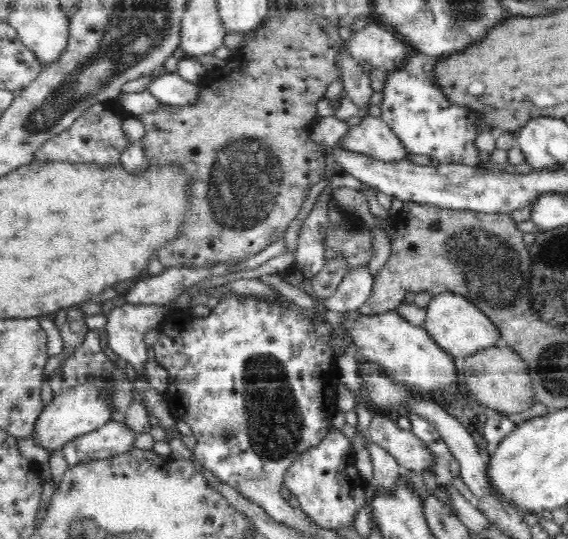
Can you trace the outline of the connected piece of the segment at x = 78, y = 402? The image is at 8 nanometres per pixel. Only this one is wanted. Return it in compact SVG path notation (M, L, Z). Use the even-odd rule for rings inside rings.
M94 382L78 385L74 388L64 388L64 391L58 397L54 397L36 421L32 435L36 445L44 447L48 453L60 451L66 443L76 439L78 435L90 434L97 431L98 427L106 425L113 420L112 407L109 407L107 401L102 400L100 390L94 386Z

